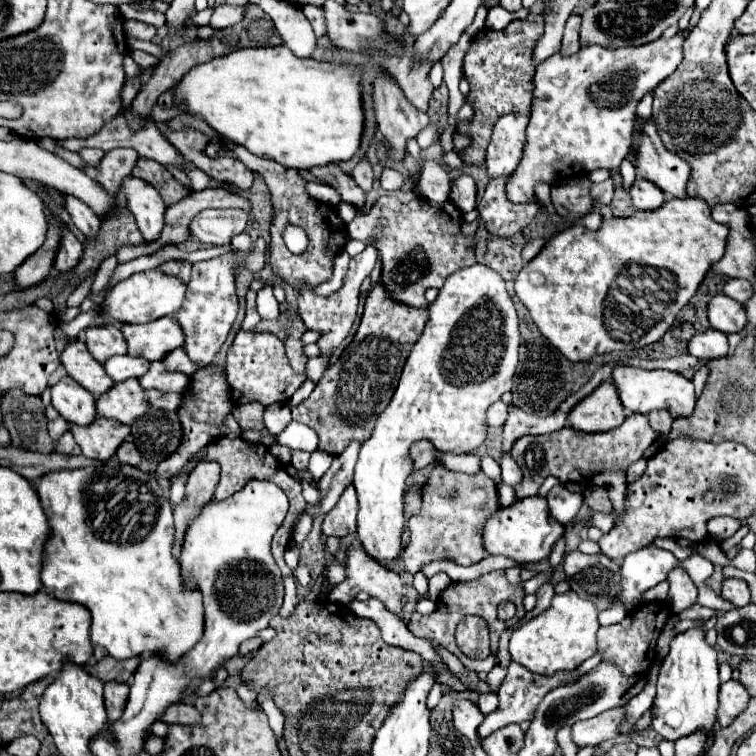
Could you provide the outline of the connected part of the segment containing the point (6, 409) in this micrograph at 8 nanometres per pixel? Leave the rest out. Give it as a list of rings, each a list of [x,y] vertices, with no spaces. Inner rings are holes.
[[[18,389],[10,391],[2,399],[4,427],[10,433],[12,445],[34,453],[52,453],[54,441],[46,429],[46,413],[40,397],[26,395]]]

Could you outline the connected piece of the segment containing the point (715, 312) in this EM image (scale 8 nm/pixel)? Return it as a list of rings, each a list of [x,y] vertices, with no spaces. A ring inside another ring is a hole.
[[[718,295],[708,305],[708,319],[712,329],[718,329],[722,333],[738,333],[748,325],[746,307],[742,303],[732,301],[726,295]]]

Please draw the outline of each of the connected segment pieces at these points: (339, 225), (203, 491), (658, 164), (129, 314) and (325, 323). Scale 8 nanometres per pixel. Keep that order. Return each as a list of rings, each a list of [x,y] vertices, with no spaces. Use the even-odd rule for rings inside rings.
[[[220,137],[220,141],[224,141],[224,145],[228,145],[228,151],[232,151],[234,159],[242,161],[250,171],[260,173],[264,177],[270,193],[272,193],[274,223],[272,223],[272,229],[270,229],[272,243],[270,243],[270,251],[268,251],[272,271],[278,277],[282,277],[284,281],[288,281],[296,291],[304,283],[308,283],[310,287],[316,287],[316,285],[324,283],[332,275],[332,261],[336,257],[336,251],[342,251],[344,245],[346,245],[346,239],[348,239],[346,225],[340,221],[336,209],[332,205],[324,205],[324,203],[318,203],[318,201],[310,199],[304,193],[306,181],[300,177],[300,173],[296,169],[286,169],[286,167],[278,165],[276,161],[256,157],[256,155],[248,153],[248,149],[244,149],[242,145],[236,145],[234,141],[228,141],[226,137]],[[286,225],[298,225],[306,231],[306,235],[310,239],[306,253],[294,255],[294,253],[288,251],[288,247],[284,245],[284,239],[282,239],[282,233],[284,233]]]
[[[202,461],[190,473],[186,483],[184,499],[174,507],[174,523],[176,523],[176,545],[182,545],[184,531],[188,521],[198,513],[200,505],[212,499],[212,493],[220,481],[220,465],[216,461]]]
[[[652,121],[644,125],[644,137],[640,137],[640,147],[636,153],[636,175],[638,179],[652,181],[666,195],[678,199],[688,197],[686,183],[690,177],[690,165],[662,145]]]
[[[150,269],[130,275],[126,281],[120,281],[112,287],[104,303],[100,305],[102,323],[100,325],[122,325],[122,323],[148,323],[166,315],[174,315],[186,297],[186,285],[170,275],[164,275],[160,269]]]
[[[368,245],[360,255],[352,257],[350,259],[350,265],[348,265],[348,273],[346,273],[346,279],[344,279],[344,285],[342,289],[338,289],[336,293],[328,295],[328,297],[320,297],[316,295],[312,289],[308,289],[304,285],[304,289],[298,291],[298,309],[300,309],[300,317],[302,321],[306,323],[308,329],[316,329],[322,333],[318,345],[320,345],[320,351],[322,353],[332,353],[340,343],[342,339],[350,333],[350,327],[356,319],[356,309],[358,309],[358,293],[360,293],[360,285],[362,281],[370,275],[370,271],[374,269],[374,263],[378,259],[378,249],[374,245]]]

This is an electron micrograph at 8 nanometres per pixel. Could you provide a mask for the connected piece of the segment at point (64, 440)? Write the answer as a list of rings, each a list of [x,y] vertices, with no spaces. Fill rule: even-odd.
[[[66,431],[66,433],[60,437],[60,441],[56,443],[56,451],[58,451],[58,453],[66,453],[66,455],[80,455],[80,447],[78,447],[78,443],[74,441],[74,437],[72,437],[70,431]]]

